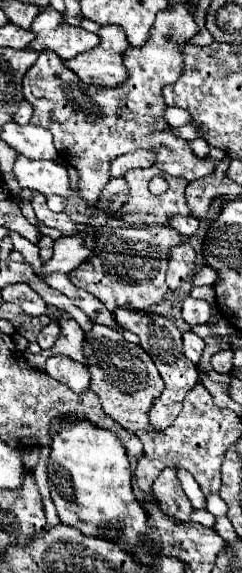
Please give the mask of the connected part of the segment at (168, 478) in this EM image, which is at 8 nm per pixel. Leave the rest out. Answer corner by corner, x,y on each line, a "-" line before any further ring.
167,468
159,474
159,478
153,482
153,496
159,500
161,510
165,510
169,516
181,520
181,522
199,522
207,528
213,526
215,516
211,516
207,510
195,510
191,508
189,498
185,496
175,470

